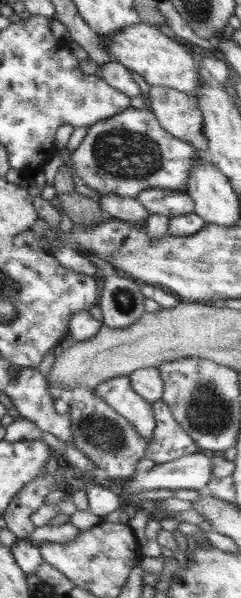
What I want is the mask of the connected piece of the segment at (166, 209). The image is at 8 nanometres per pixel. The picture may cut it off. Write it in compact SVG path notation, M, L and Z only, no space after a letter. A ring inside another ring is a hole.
M148 189L141 191L135 198L150 214L160 214L169 219L186 216L193 212L192 200L183 191Z

